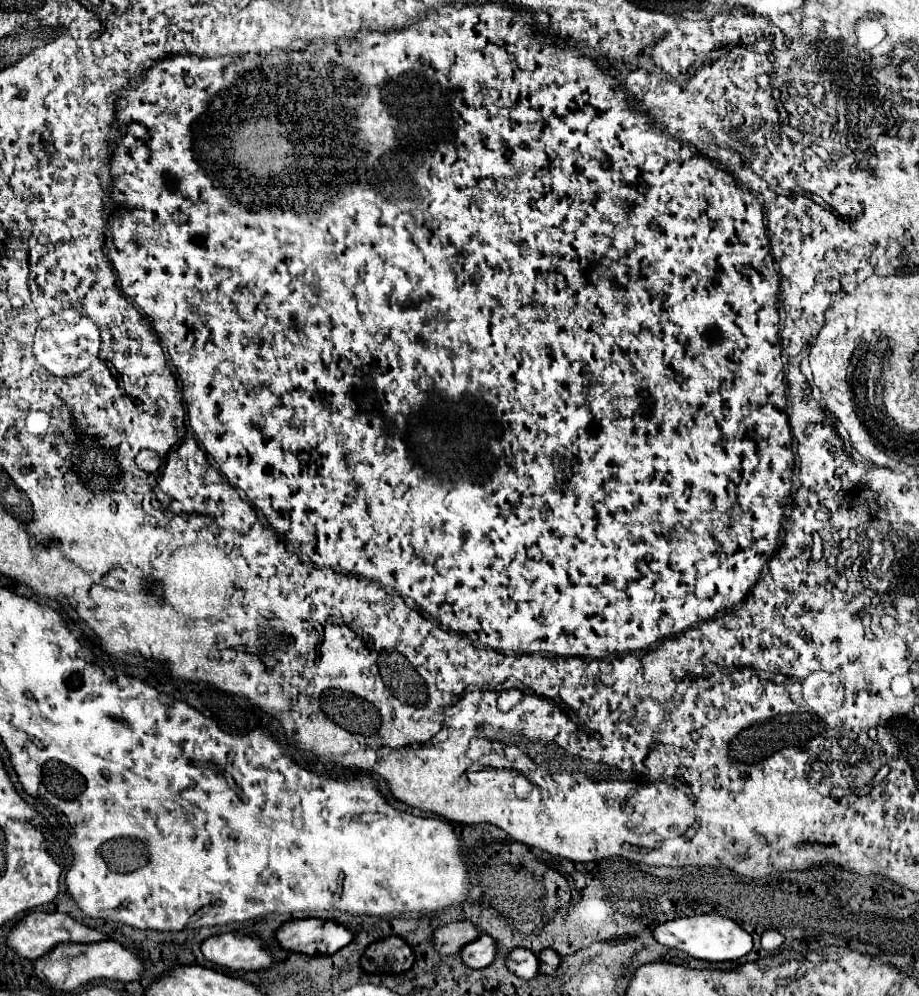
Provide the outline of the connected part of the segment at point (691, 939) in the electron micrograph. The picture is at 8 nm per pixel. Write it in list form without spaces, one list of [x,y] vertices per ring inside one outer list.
[[[709,913],[709,915],[693,915],[693,917],[683,917],[683,919],[673,919],[667,923],[661,923],[653,929],[655,941],[659,941],[665,947],[675,947],[695,959],[705,959],[705,961],[731,961],[747,955],[753,947],[751,935],[743,931],[733,919]]]

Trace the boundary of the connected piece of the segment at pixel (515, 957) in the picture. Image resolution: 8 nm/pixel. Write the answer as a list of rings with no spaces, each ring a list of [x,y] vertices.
[[[523,947],[511,949],[505,957],[505,965],[511,973],[515,973],[521,979],[533,979],[539,973],[537,955],[531,953],[529,949],[523,949]]]

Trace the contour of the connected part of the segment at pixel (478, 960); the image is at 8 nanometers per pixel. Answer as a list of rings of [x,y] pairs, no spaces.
[[[479,935],[475,941],[467,943],[467,945],[459,951],[459,955],[461,955],[461,961],[463,961],[467,967],[483,969],[483,967],[491,965],[491,961],[495,959],[495,951],[497,951],[495,939],[491,939],[489,935]]]

